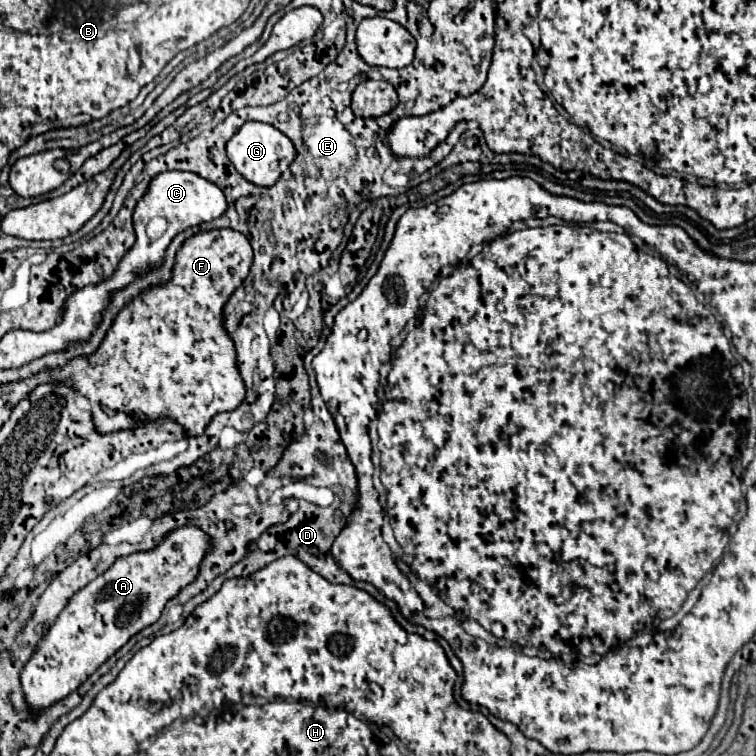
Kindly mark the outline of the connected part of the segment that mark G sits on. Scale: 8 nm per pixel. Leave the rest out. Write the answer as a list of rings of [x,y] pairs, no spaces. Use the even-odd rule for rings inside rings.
[[[245,122],[237,134],[227,142],[227,156],[231,160],[231,164],[235,166],[235,170],[249,182],[253,182],[255,186],[273,186],[279,176],[291,166],[291,162],[297,156],[297,150],[293,146],[293,142],[281,134],[275,126],[271,124],[263,124],[263,122]]]

